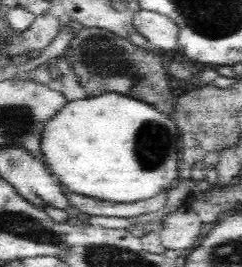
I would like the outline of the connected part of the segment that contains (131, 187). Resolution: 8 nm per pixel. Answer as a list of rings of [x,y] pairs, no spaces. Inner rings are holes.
[[[101,94],[97,98],[66,102],[55,116],[45,122],[40,147],[50,173],[59,178],[61,186],[69,188],[71,192],[105,202],[135,202],[167,192],[175,182],[181,164],[175,146],[179,140],[175,125],[171,115],[135,98],[121,94]]]

